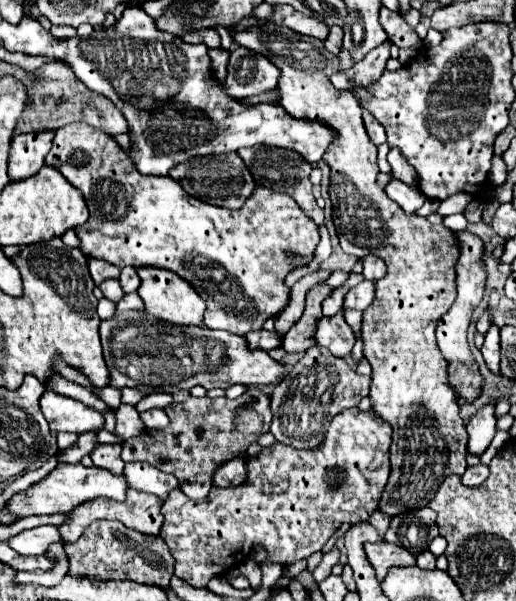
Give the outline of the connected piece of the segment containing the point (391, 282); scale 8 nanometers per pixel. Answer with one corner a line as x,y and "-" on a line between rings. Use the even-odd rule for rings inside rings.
248,28
242,32
232,32
232,38
236,44
246,46
254,52
262,52
266,58
274,60
278,64
278,70
282,72
282,80
278,80
280,88
280,106
296,116
296,118
308,118
308,120
324,120
332,128
338,130
338,140
332,142
332,150
324,154
324,160
332,168
330,176
330,200
332,200
332,216
334,226
338,230
340,246
346,254
352,256
366,256
376,254
380,256
388,266
388,276
376,282
376,296
370,308
364,310
364,326
362,326
362,340
364,340
364,356
372,364
372,386
370,386
370,400
372,400
372,412
386,420
392,426
392,446
390,446
390,480
382,492
380,498
380,512
392,516
398,516
402,512
410,512
414,508
428,506
428,502
434,498
434,492
438,492
438,484
446,476
458,474
462,476
466,470
466,428
458,414
460,406
454,396
454,392
448,386
446,376
446,360
442,358
434,328
436,320
450,310
450,306
456,300
456,262
460,256
460,248
456,242
454,232
444,228
442,224
432,226
430,222
412,222
412,216
402,212
402,208
386,196
384,190
376,184
378,164
376,164
376,146
370,144
370,138
366,136
364,124
362,124
362,108
358,100
344,90
338,90
332,86
330,76
338,70
338,60
330,52
324,50
320,40
312,38
312,58
308,56
308,48
302,52
304,42
296,42
296,48
282,48
282,42
278,40
276,32
262,32
262,28
-
316,64
326,64
322,72
314,72

